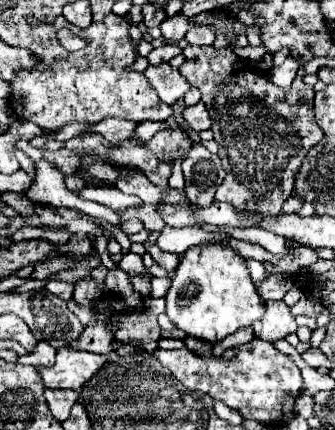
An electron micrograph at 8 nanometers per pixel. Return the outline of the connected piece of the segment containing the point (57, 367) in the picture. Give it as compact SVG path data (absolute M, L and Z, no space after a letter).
M58 348L56 364L52 368L38 368L46 388L70 388L80 390L88 380L92 380L100 368L108 362L102 354L92 354L86 350L70 350Z

